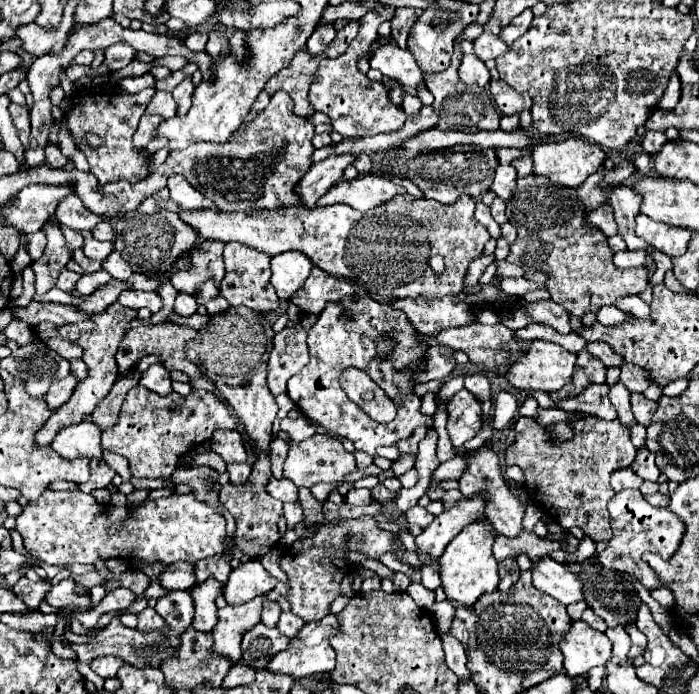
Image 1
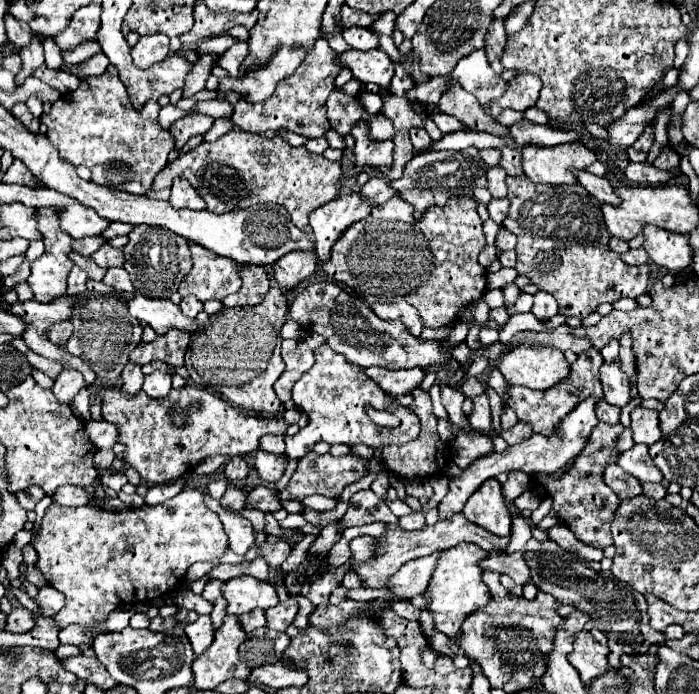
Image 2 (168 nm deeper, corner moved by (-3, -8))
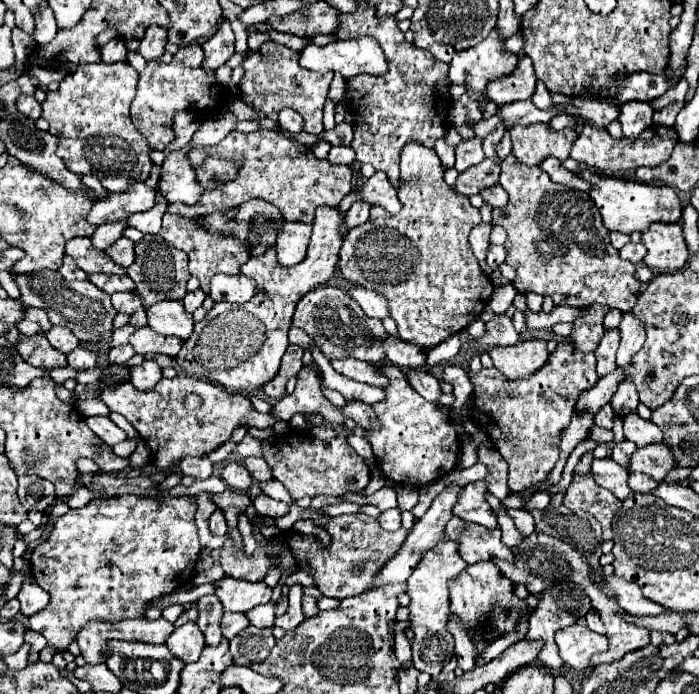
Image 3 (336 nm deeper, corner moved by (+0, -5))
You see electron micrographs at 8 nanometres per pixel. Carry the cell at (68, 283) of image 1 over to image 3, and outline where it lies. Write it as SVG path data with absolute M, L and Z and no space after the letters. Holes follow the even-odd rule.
M64 257L64 265L62 265L58 271L60 271L62 277L66 277L66 279L86 279L86 277L88 277L82 269L78 269L78 265L74 263L72 257Z

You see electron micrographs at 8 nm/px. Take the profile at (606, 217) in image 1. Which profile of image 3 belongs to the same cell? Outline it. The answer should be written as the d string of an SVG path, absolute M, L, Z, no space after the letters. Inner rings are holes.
M582 171L582 173L596 187L590 191L590 197L594 199L596 207L600 209L604 227L608 231L620 231L620 233L628 233L628 235L632 231L644 233L650 227L650 223L654 223L654 221L678 223L682 217L682 201L676 195L676 191L666 185L648 185L648 183L638 183L638 181L598 177L592 171Z

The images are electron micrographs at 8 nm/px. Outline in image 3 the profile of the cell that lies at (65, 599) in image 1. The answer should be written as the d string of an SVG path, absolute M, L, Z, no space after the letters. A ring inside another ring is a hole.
M26 577L20 587L18 601L20 601L22 615L30 617L30 615L46 609L46 605L50 603L50 595L34 581L34 577Z

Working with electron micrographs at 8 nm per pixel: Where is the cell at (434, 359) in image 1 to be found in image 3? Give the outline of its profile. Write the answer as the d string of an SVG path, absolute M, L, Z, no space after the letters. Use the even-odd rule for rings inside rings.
M336 359L336 361L332 361L332 367L352 381L368 383L368 385L382 387L382 389L390 383L390 381L386 381L386 375L380 371L380 367L366 365L364 361L358 361L358 359Z

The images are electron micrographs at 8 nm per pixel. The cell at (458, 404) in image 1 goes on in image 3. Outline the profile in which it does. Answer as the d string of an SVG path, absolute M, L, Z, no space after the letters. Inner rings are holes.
M408 369L406 377L410 381L410 385L422 395L422 397L442 397L442 389L440 389L440 381L430 375L424 369Z

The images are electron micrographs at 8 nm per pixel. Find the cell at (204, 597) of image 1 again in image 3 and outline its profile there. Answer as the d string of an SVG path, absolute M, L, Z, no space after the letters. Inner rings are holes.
M188 621L186 625L174 629L174 633L166 639L168 649L172 651L174 657L192 663L198 661L200 651L204 649L204 641L202 641L202 631L198 629L196 621Z

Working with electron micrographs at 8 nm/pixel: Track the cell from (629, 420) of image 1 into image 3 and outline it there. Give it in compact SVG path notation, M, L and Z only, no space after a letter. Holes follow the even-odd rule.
M618 329L614 331L606 331L598 349L594 351L596 355L596 373L598 377L606 377L608 373L612 373L616 369L616 351L618 351L618 343L620 343L620 333Z

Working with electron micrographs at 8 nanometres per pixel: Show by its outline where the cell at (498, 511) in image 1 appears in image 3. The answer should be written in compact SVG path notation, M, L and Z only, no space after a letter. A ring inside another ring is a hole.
M486 481L468 483L462 489L462 493L458 497L458 503L454 505L454 515L464 519L464 521L472 521L472 523L484 525L488 529L496 529L498 521L496 521L494 509L486 501L486 491L488 491Z

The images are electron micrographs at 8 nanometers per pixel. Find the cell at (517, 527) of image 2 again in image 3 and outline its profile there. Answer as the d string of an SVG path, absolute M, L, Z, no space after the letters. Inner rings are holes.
M488 493L488 503L492 505L492 509L494 509L496 515L498 515L498 525L500 525L500 529L502 529L502 543L504 543L506 547L516 547L524 537L522 537L520 531L516 531L516 525L514 525L514 521L512 521L512 517L508 515L508 509L504 509L504 507L502 507L502 501L496 499L496 497L492 497L490 493Z

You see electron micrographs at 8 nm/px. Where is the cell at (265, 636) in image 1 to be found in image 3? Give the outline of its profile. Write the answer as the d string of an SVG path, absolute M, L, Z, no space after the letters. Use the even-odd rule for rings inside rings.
M246 627L238 637L230 641L230 653L236 663L250 665L254 661L264 661L274 647L276 639L272 635L272 629L260 629L260 627Z

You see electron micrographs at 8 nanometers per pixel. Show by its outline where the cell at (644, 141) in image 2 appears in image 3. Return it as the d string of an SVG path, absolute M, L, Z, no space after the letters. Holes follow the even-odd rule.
M642 101L624 103L622 115L620 115L624 137L630 141L636 141L642 129L648 129L652 125L652 113L654 109L650 109L650 103L642 103Z

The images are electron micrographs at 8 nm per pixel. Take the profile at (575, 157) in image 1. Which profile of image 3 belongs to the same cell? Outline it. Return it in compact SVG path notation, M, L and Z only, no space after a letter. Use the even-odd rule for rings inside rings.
M544 123L534 125L514 125L512 135L512 155L522 165L540 165L546 157L556 157L566 161L570 157L570 147L578 139L574 129L564 129L560 133L548 131Z

